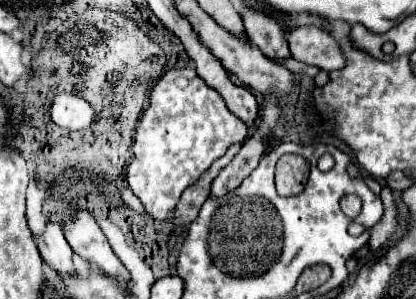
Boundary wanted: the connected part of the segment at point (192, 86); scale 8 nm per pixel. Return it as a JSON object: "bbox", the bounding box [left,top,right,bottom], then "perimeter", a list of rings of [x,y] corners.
{"bbox":[127,64,247,220],"perimeter":[[[191,64],[167,70],[151,90],[151,104],[141,114],[133,136],[133,158],[127,164],[127,182],[145,206],[145,212],[165,220],[185,188],[221,158],[231,144],[247,138],[247,126],[235,118],[217,90],[197,76]]]}

